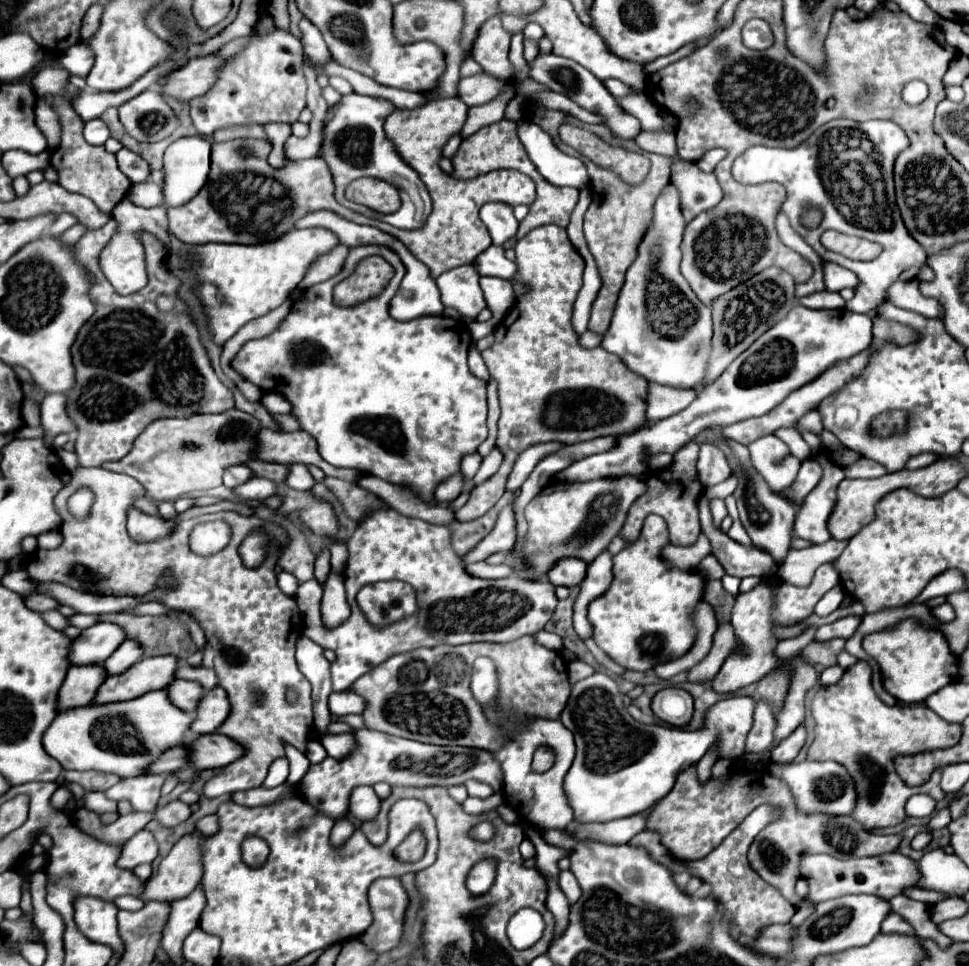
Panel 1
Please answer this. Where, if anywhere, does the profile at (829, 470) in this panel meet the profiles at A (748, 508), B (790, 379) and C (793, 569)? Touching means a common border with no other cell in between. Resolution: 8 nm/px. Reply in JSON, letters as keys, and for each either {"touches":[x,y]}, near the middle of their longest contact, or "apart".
{"A":{"touches":[794,522]},"B":"apart","C":{"touches":[822,542]}}

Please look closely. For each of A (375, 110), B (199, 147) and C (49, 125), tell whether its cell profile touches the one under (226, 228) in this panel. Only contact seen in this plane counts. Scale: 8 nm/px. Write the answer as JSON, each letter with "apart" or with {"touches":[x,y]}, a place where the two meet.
{"A":{"touches":[333,183]},"B":{"touches":[204,183]},"C":"apart"}

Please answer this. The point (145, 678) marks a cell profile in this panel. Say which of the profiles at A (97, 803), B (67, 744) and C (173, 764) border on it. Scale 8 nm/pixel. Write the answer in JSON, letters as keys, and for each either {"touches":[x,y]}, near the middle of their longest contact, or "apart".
{"A":"apart","B":{"touches":[126,700]},"C":"apart"}

